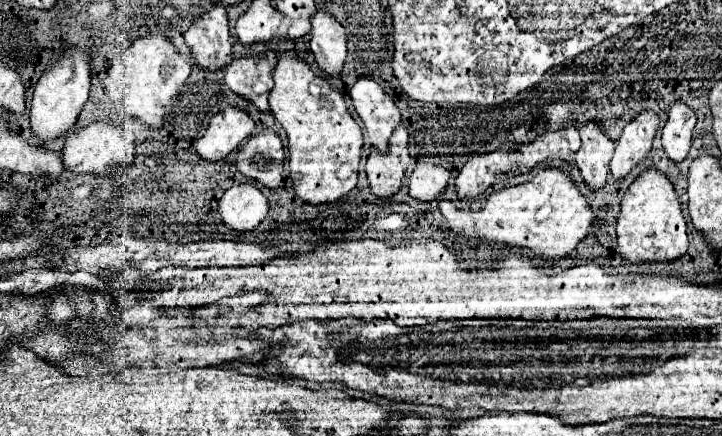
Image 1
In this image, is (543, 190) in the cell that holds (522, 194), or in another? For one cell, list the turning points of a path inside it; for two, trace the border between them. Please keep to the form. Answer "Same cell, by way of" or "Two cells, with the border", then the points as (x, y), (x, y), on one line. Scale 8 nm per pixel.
Same cell, by way of (536, 197)

